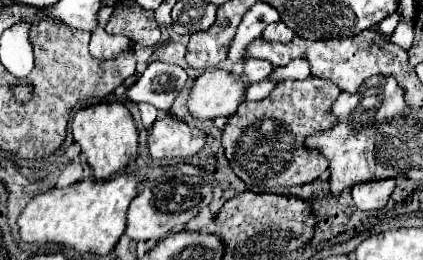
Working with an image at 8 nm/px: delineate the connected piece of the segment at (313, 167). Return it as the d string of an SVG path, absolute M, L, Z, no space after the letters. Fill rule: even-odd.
M308 76L304 80L282 80L268 98L244 102L222 130L222 144L234 174L248 186L260 190L274 186L290 188L320 178L328 168L328 160L320 152L306 148L304 140L312 132L322 132L336 124L330 106L338 94L340 90L330 80ZM262 146L270 146L270 154L262 152Z

